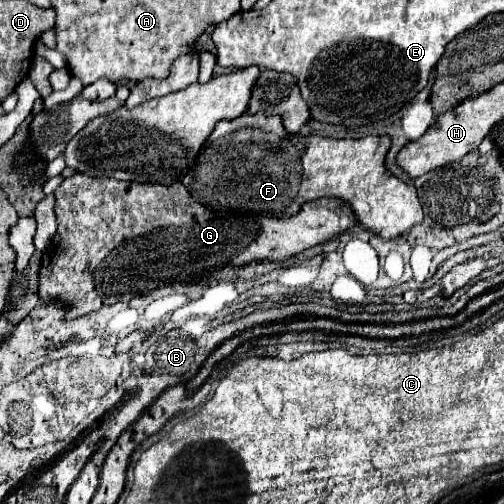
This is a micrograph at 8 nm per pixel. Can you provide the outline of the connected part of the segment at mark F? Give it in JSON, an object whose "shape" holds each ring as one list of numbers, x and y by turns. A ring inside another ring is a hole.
{"shape":[[244,114,236,120,222,120,210,134,198,154,198,164,182,180,190,196,212,210,240,208,254,214,268,216,294,216,304,202,336,196,350,202,358,216,358,222,376,232,382,238,396,238,406,234,412,226,422,222,422,202,412,184,402,182,386,170,386,154,390,148,390,136,366,136,366,138,322,138,322,136,300,136,290,134,282,126,280,116]]}

